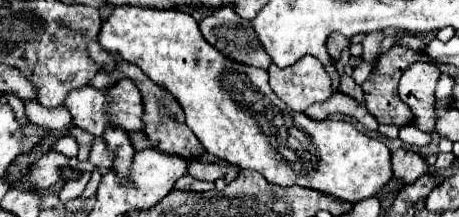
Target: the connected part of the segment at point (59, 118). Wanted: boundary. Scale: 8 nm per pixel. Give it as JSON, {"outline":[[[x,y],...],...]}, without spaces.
{"outline":[[[29,100],[25,102],[25,112],[27,112],[27,118],[33,120],[33,124],[45,130],[67,130],[73,126],[73,118],[69,116],[69,110],[65,106],[49,110],[49,108],[43,108],[37,100]]]}

